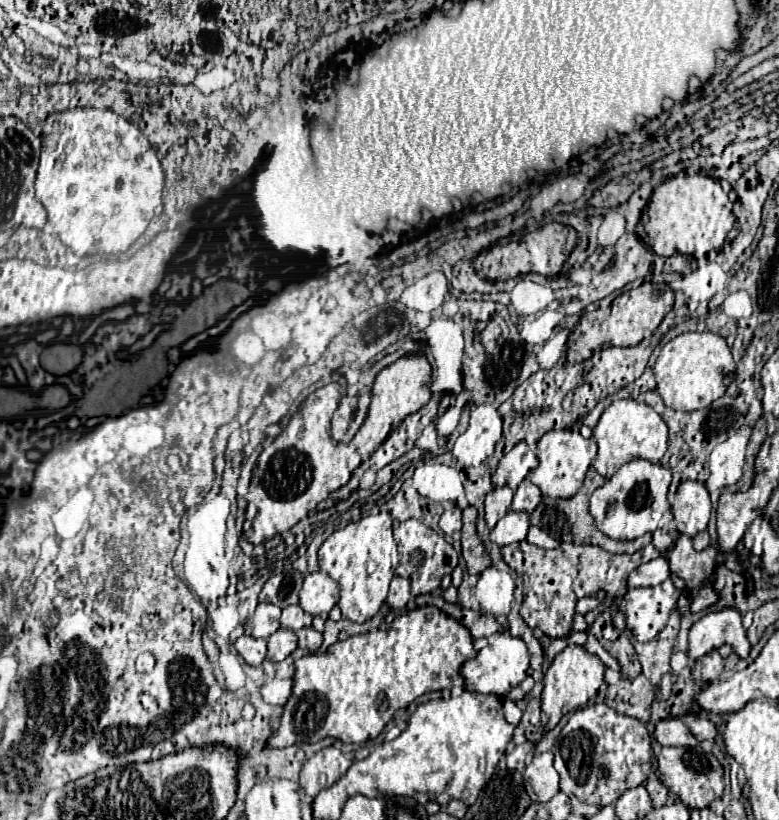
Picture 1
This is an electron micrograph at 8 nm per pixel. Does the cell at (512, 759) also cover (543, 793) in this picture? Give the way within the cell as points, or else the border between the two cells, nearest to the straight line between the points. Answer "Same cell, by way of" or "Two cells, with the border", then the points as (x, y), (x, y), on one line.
Two cells, with the border (522, 774), (523, 772), (525, 772), (528, 759), (530, 759), (530, 757), (532, 757), (532, 755), (534, 754)

